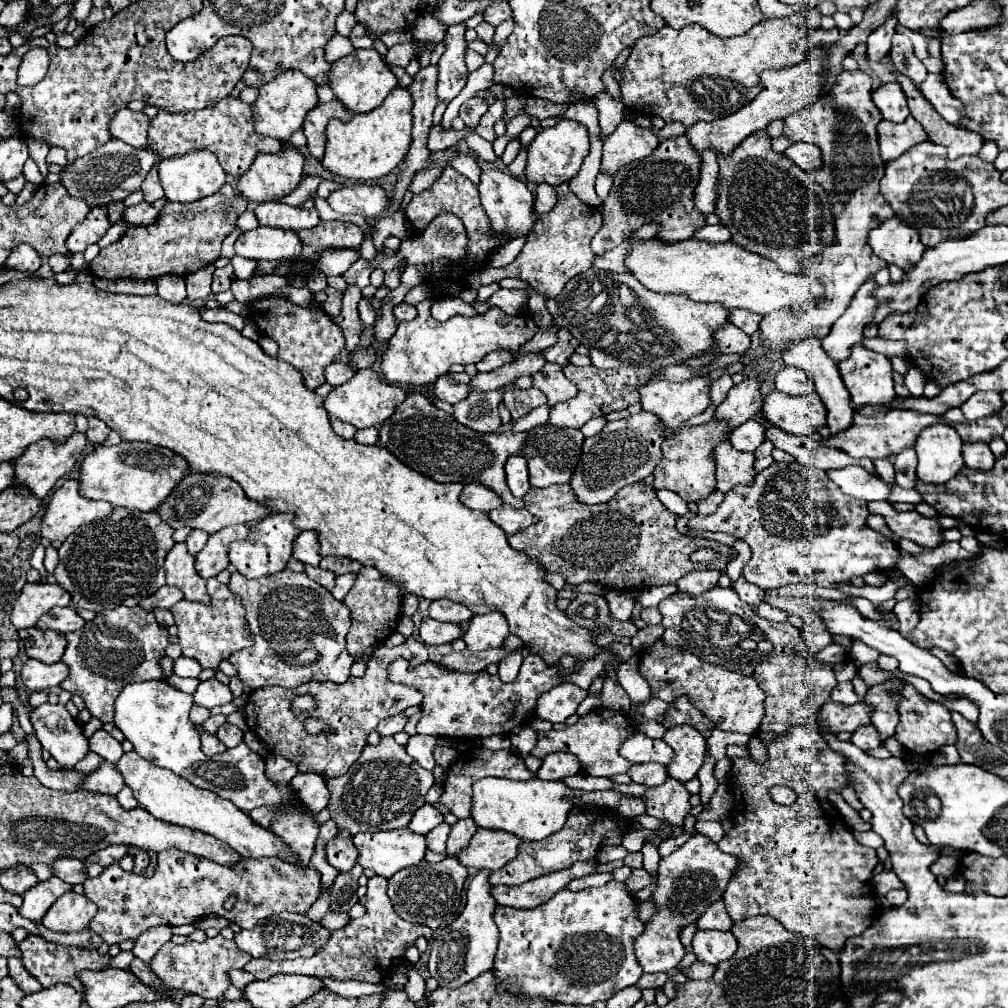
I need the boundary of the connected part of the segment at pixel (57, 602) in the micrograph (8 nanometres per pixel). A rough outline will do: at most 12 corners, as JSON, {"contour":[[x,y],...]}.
{"contour":[[25,584],[11,612],[17,630],[31,628],[71,596],[57,584]]}

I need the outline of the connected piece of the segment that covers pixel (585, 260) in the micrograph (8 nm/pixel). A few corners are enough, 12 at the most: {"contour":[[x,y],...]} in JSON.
{"contour":[[559,184],[505,268],[473,272],[469,288],[519,278],[545,300],[593,266],[601,212]]}

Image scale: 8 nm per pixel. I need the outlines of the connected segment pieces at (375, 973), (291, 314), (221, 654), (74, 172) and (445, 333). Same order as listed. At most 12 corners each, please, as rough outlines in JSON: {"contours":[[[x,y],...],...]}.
{"contours":[[[369,878],[367,914],[333,930],[311,958],[251,960],[275,974],[383,982],[427,926],[395,916],[387,880]],[[251,302],[249,318],[279,344],[277,358],[309,390],[343,350],[343,332],[319,306]],[[215,578],[211,604],[171,608],[183,656],[217,670],[253,644],[241,600]],[[109,140],[61,170],[89,208],[125,200],[161,158]],[[429,302],[381,356],[391,384],[515,354],[539,330],[495,308],[437,322]]]}

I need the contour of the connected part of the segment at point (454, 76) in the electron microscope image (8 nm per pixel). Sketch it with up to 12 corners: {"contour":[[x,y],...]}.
{"contour":[[465,24],[449,26],[437,64],[437,96],[465,86]]}

